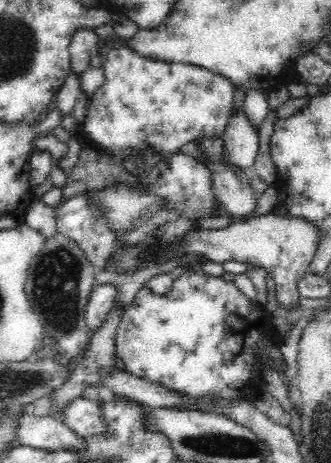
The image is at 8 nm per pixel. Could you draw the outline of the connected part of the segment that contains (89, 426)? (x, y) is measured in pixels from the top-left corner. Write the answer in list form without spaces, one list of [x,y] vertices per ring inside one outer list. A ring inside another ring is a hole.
[[[80,396],[66,408],[60,409],[55,417],[81,437],[98,435],[104,431],[104,422],[98,404],[97,401],[89,402]]]

